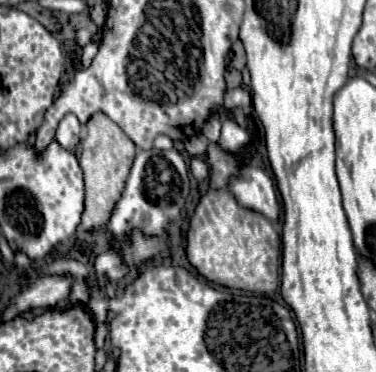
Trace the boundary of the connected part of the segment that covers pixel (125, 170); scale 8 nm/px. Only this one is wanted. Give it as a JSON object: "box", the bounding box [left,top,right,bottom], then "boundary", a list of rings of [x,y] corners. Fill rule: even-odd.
{"box":[79,113,137,231],"boundary":[[[95,113],[87,123],[87,137],[81,141],[81,157],[79,165],[85,177],[85,211],[81,227],[85,231],[101,231],[105,229],[121,193],[125,189],[125,181],[129,177],[129,169],[133,165],[137,147],[133,141],[121,131],[117,123],[113,123],[103,113]]]}

